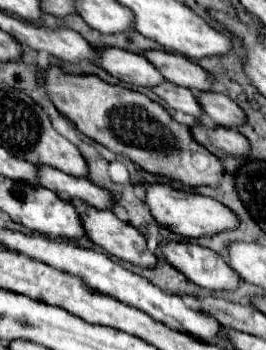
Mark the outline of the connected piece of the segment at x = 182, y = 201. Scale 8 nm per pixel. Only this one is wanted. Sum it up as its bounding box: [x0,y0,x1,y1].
[144,184,240,238]

